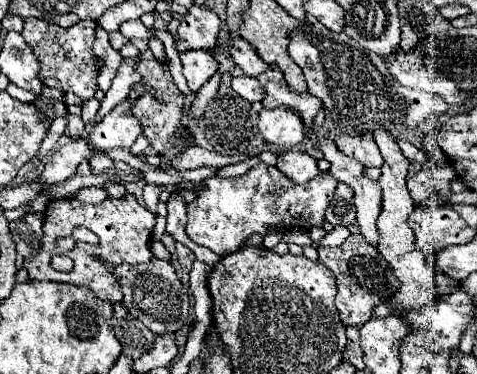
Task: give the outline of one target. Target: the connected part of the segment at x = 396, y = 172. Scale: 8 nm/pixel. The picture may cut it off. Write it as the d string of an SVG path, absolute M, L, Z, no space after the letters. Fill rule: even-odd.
M377 129L375 131L375 141L381 149L381 155L385 159L383 163L383 173L379 177L379 183L381 183L381 189L383 189L383 213L379 215L377 219L377 229L381 233L381 241L379 241L379 253L381 257L389 263L389 267L393 269L395 277L399 279L399 289L393 297L389 297L389 305L393 307L393 311L397 315L405 315L413 309L421 309L421 307L427 307L427 305L435 305L435 301L439 301L439 291L437 291L437 279L435 279L435 273L433 273L433 267L427 263L425 255L419 253L415 249L415 237L413 237L413 229L409 227L409 221L407 217L411 215L411 211L415 209L413 207L413 199L407 191L407 185L405 185L405 177L407 177L407 169L409 169L409 161L407 157L401 153L395 137L391 135L391 131L387 129Z

